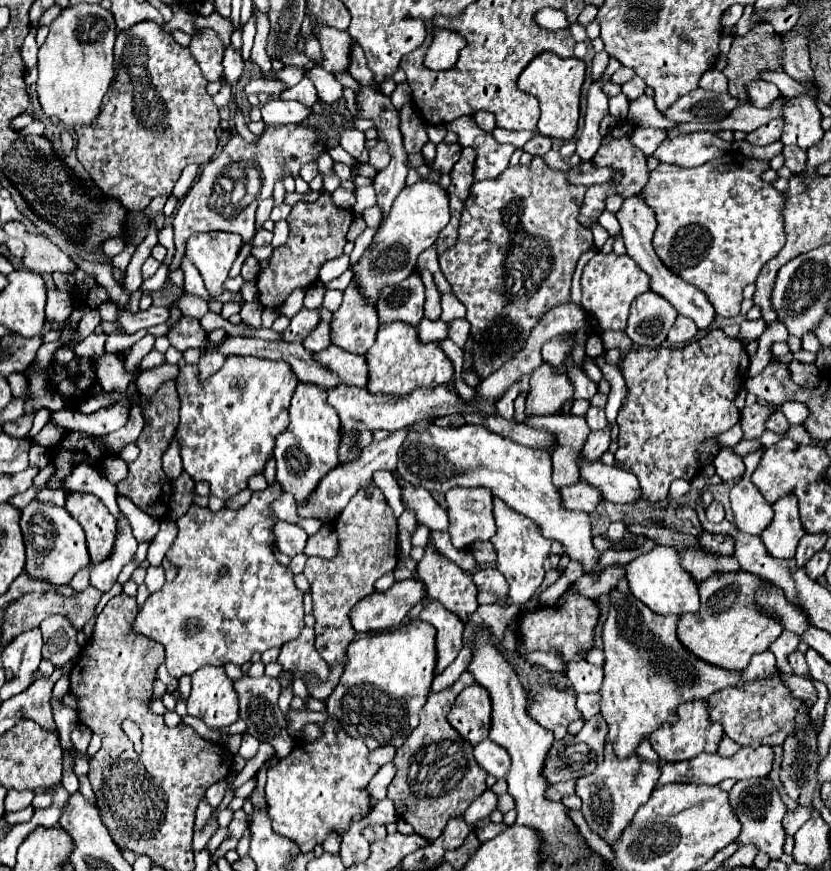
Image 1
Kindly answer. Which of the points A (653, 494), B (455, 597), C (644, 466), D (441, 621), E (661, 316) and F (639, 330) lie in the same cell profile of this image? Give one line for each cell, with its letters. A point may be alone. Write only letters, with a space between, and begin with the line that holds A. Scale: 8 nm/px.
A C
B
D
E F

